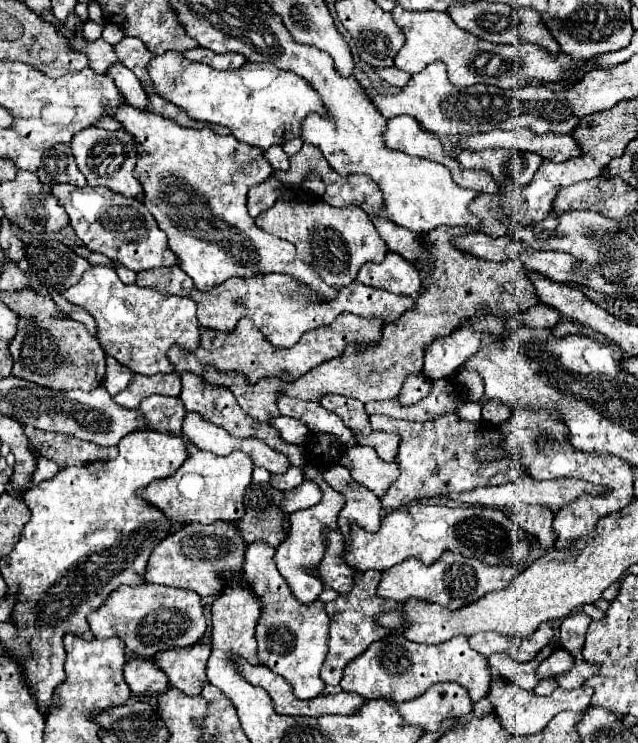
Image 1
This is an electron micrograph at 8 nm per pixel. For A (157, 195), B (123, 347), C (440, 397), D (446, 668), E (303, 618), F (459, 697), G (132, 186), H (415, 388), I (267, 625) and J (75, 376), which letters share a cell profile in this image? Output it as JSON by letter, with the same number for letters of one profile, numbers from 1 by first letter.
{"A":1,"B":2,"C":3,"D":4,"E":5,"F":6,"G":7,"H":8,"I":5,"J":9}

